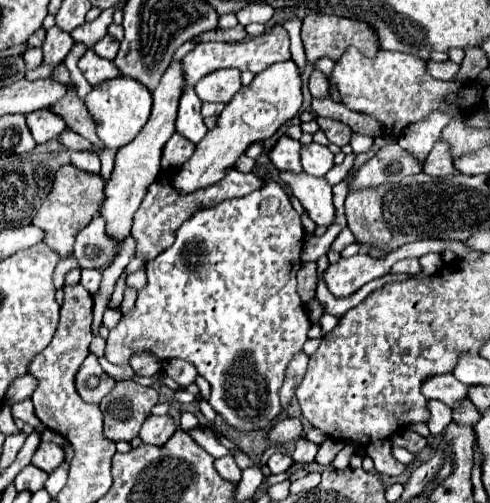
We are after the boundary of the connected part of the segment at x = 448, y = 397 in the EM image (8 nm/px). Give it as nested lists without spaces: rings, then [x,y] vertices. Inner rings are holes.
[[[432,375],[432,379],[422,383],[422,395],[426,399],[438,399],[450,407],[456,407],[458,401],[466,397],[466,385],[454,375]]]

